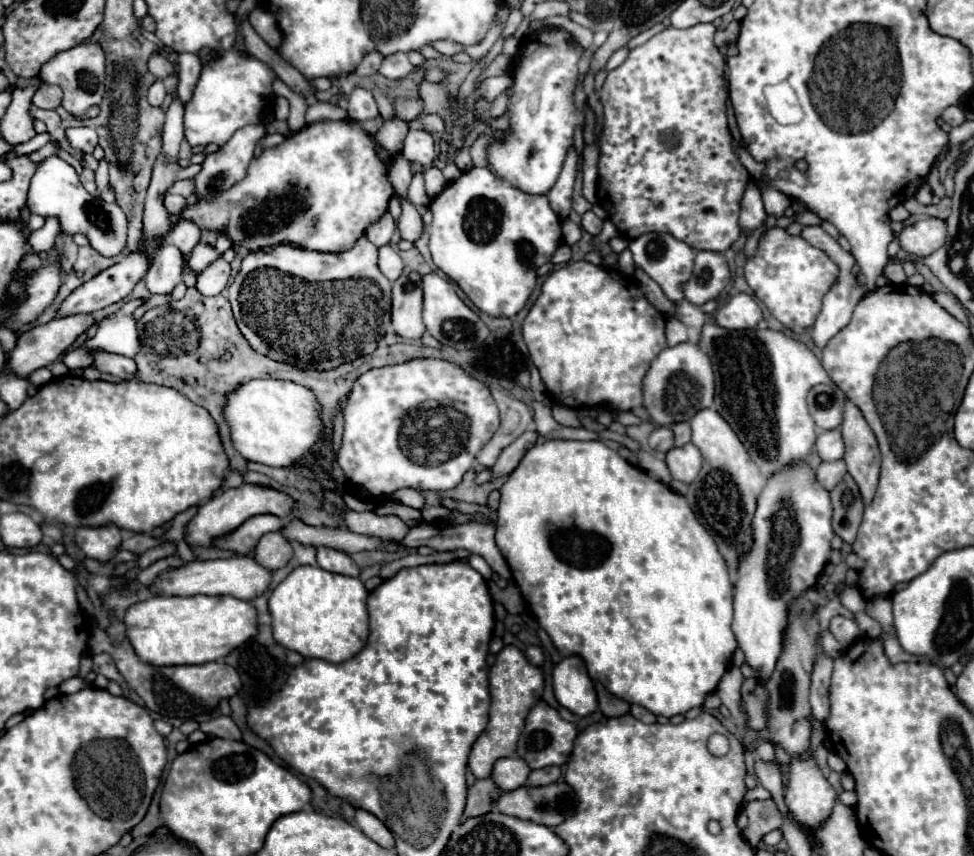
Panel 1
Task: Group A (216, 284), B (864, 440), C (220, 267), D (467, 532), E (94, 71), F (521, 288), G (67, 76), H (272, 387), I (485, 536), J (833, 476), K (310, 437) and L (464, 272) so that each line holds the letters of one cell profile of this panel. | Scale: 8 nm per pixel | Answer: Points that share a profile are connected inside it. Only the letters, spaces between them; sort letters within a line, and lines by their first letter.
A C
B
D I
E G
F L
H K
J

